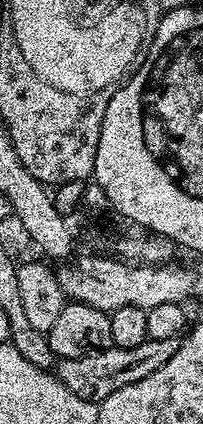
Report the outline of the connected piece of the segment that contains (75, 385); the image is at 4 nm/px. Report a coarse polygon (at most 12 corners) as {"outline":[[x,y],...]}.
{"outline":[[181,338],[58,359],[56,377],[97,405],[156,373]]}

